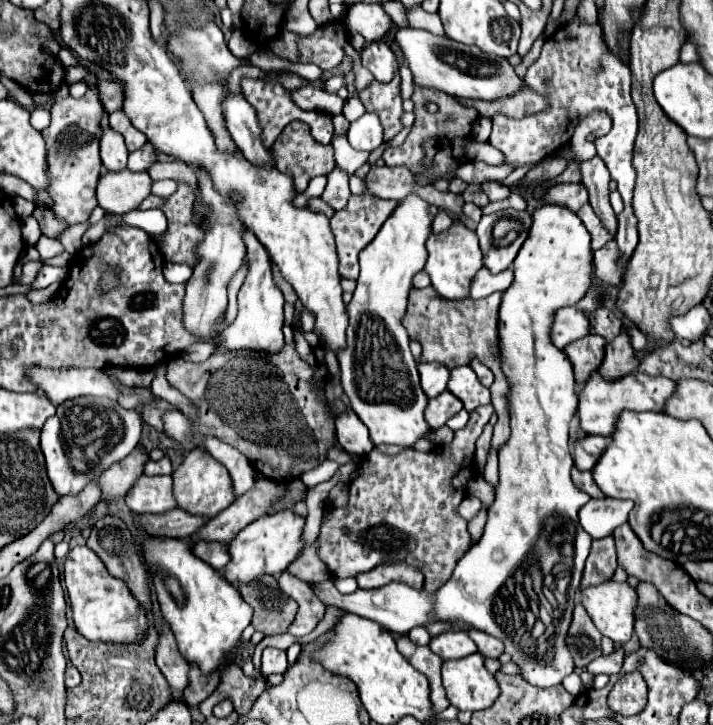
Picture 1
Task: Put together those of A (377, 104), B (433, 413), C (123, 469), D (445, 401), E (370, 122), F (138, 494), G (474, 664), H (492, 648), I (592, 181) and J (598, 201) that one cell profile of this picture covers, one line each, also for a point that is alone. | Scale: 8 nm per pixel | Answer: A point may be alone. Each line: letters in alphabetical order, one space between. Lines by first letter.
A
B D
C
E
F
G
H
I J

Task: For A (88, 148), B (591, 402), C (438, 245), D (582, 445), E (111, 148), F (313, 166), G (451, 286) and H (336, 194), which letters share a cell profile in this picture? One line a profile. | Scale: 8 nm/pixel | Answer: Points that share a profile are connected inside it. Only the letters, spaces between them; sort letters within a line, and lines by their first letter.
A
B
C G
D
E
F
H

